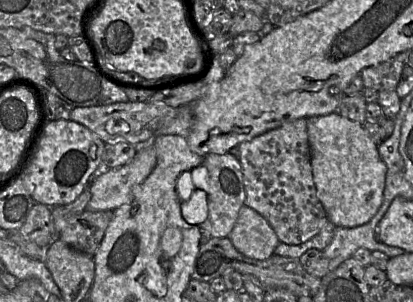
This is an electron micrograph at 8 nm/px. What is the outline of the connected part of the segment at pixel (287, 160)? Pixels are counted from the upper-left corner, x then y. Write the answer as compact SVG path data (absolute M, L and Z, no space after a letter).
M307 118L288 121L240 143L238 147L246 192L245 205L268 221L279 242L299 245L317 235L329 220L313 181Z

